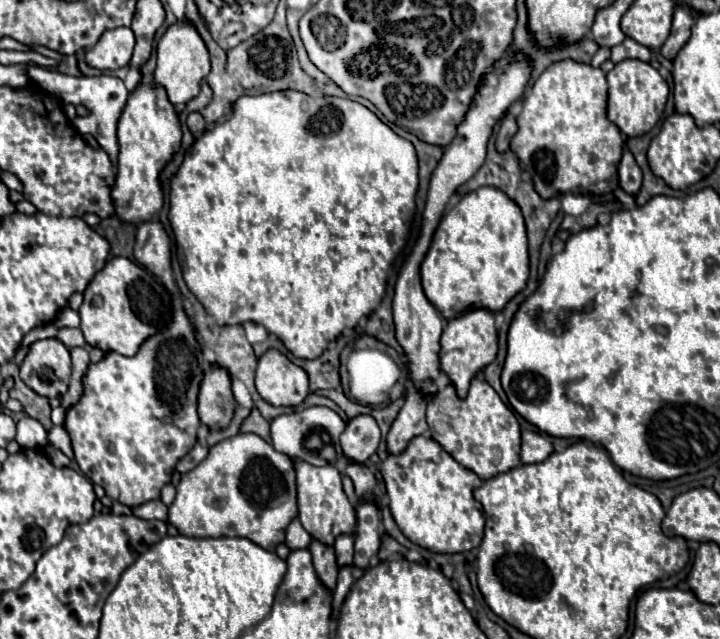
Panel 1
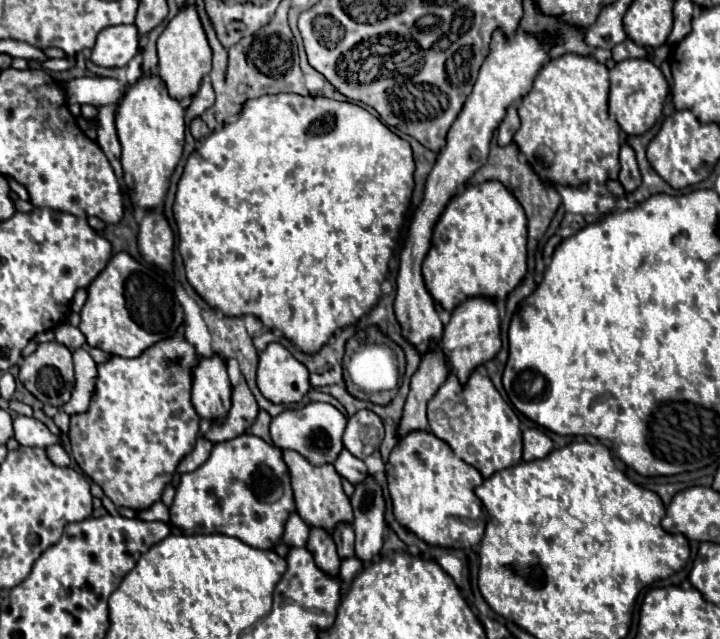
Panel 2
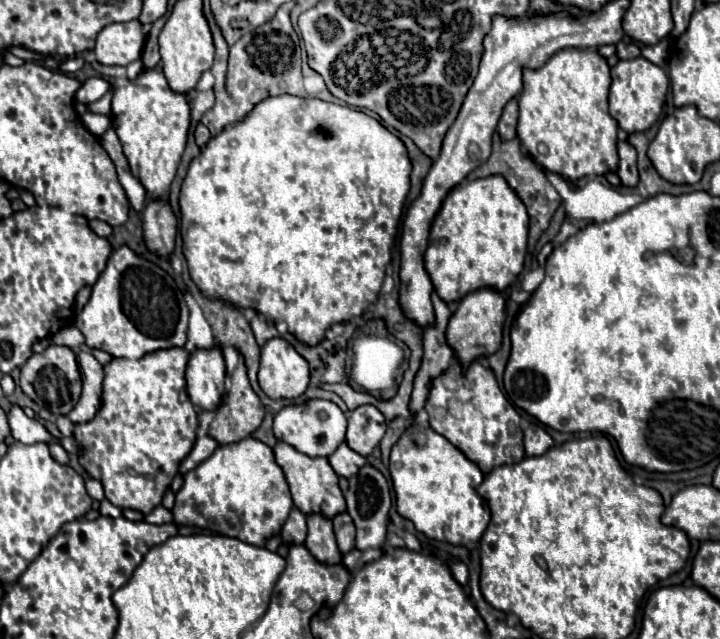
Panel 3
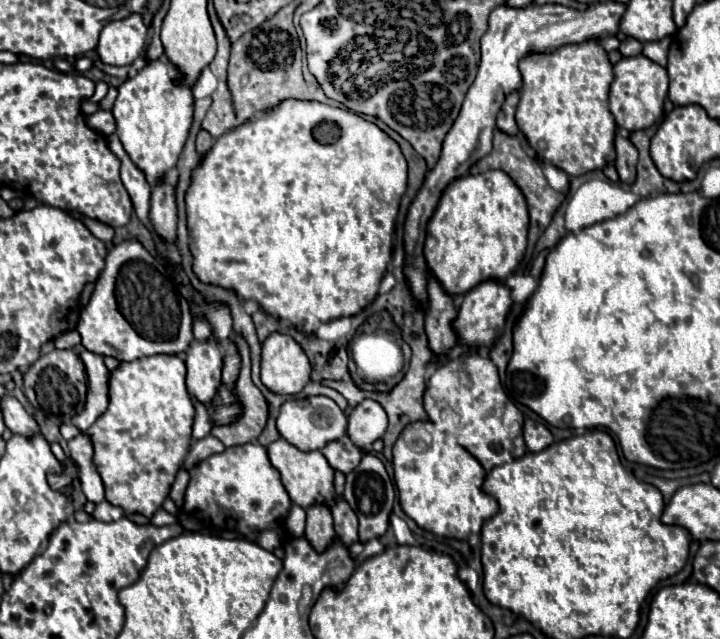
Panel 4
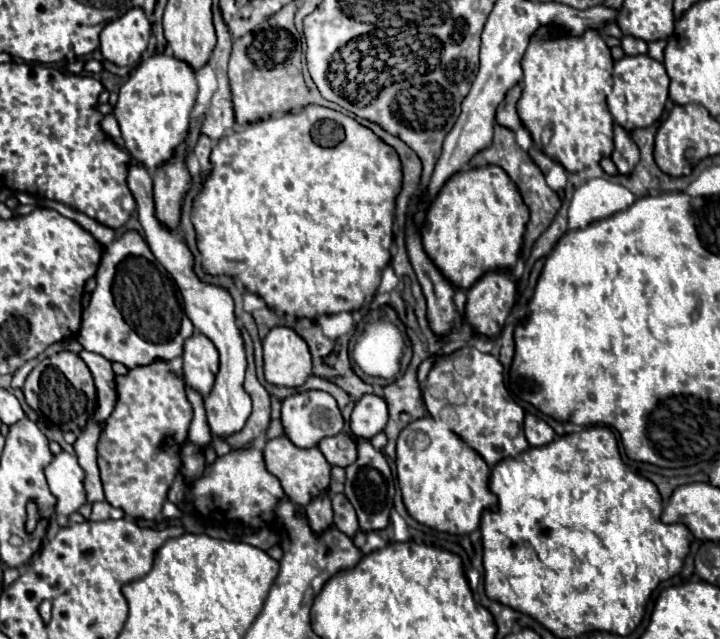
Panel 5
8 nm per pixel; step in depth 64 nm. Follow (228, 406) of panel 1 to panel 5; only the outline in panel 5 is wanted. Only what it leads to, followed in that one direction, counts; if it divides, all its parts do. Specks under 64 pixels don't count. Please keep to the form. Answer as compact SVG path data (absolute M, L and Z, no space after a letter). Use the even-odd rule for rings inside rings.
M194 332L184 342L182 354L182 374L186 384L192 386L202 396L206 396L212 390L216 368L218 368L216 348L212 348L212 342L202 332Z

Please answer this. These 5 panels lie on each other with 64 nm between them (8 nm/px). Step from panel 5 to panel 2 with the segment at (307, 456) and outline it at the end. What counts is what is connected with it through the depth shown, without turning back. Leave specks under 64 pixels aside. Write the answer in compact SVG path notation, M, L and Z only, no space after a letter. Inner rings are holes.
M282 450L282 458L284 458L288 472L290 472L296 512L302 516L302 520L308 526L322 526L328 532L332 532L338 522L344 522L344 520L352 522L350 500L344 494L342 484L340 484L340 474L334 470L332 464L314 466L312 462L304 460L304 456L300 456L298 452L292 452L292 450Z

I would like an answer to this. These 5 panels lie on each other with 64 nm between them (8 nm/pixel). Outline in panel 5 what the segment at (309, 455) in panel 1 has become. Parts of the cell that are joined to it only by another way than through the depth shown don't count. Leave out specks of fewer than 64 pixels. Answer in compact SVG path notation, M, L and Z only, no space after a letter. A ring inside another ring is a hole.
M306 390L306 392L296 392L282 402L282 424L286 430L286 436L300 448L310 448L316 446L322 438L340 434L344 428L344 420L340 414L340 408L336 400L322 390Z

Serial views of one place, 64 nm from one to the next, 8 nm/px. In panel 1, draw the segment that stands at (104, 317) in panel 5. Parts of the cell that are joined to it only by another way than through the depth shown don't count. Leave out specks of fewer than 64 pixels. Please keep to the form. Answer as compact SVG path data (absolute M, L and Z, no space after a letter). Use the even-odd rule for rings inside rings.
M116 256L92 278L84 290L84 302L78 310L80 330L90 346L104 352L118 352L122 356L134 356L144 340L164 330L172 320L172 296L164 284L152 276L144 266Z

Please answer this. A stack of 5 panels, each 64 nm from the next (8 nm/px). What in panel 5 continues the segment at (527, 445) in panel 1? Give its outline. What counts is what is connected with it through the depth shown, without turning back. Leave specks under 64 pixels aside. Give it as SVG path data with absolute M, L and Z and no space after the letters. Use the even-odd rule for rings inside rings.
M526 414L524 418L524 434L526 434L526 440L530 442L530 446L544 446L548 442L554 440L554 430L538 416L534 414Z

